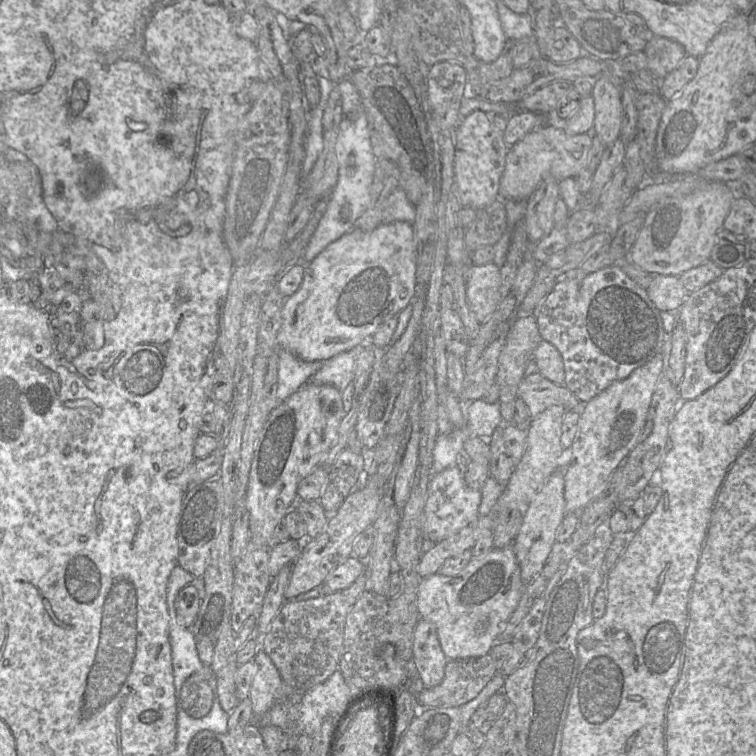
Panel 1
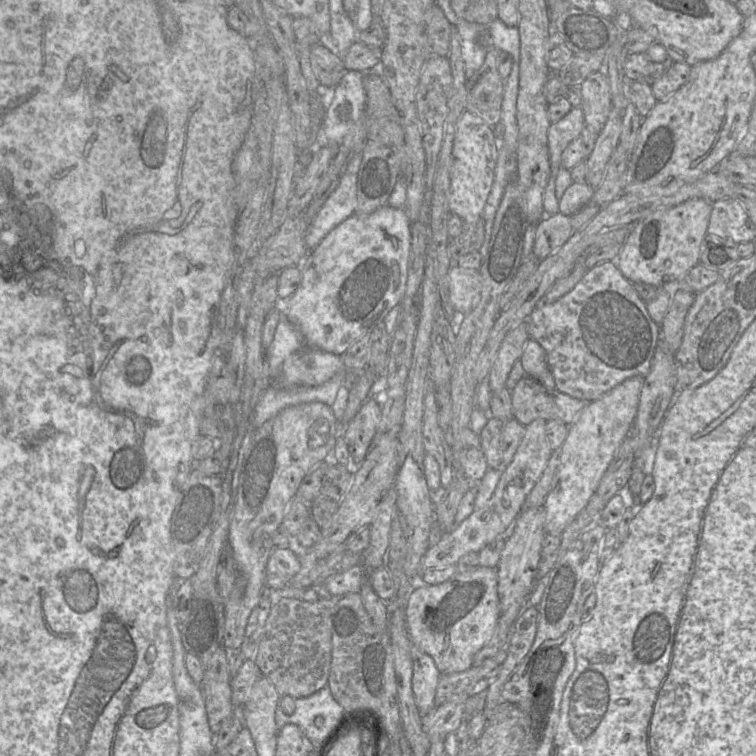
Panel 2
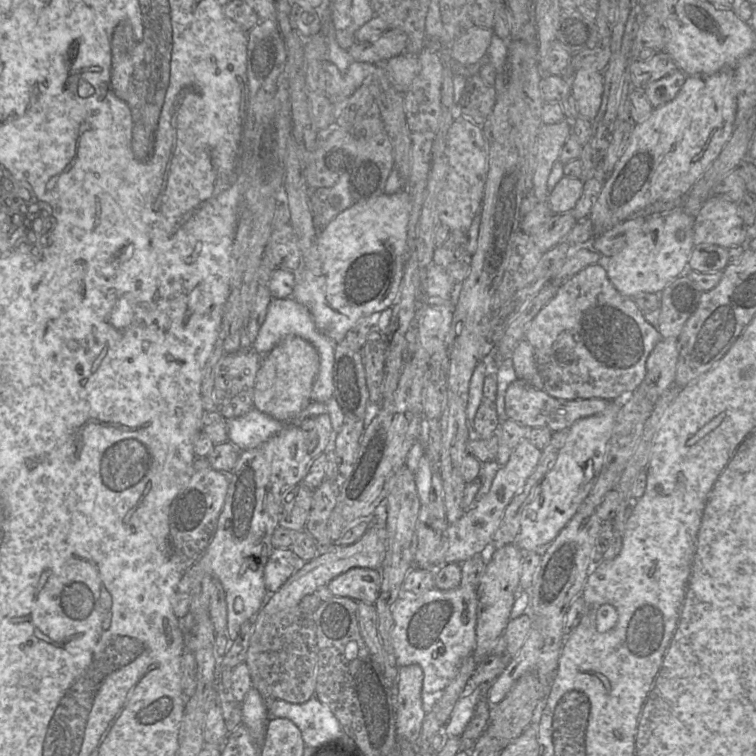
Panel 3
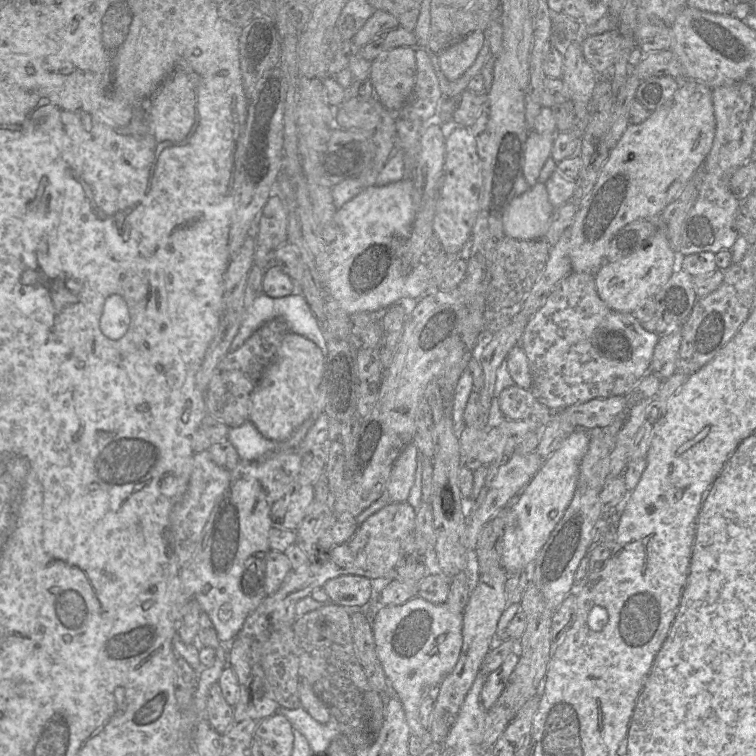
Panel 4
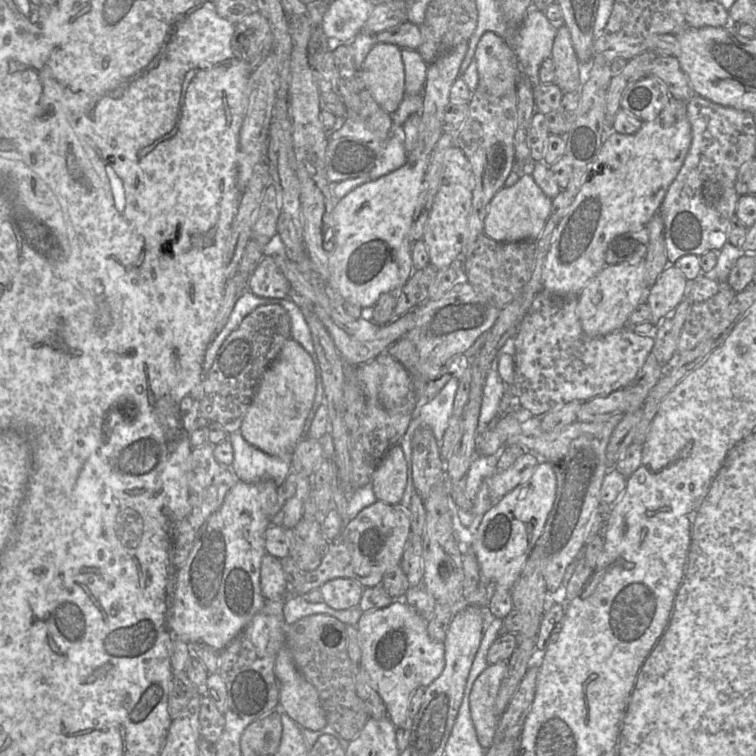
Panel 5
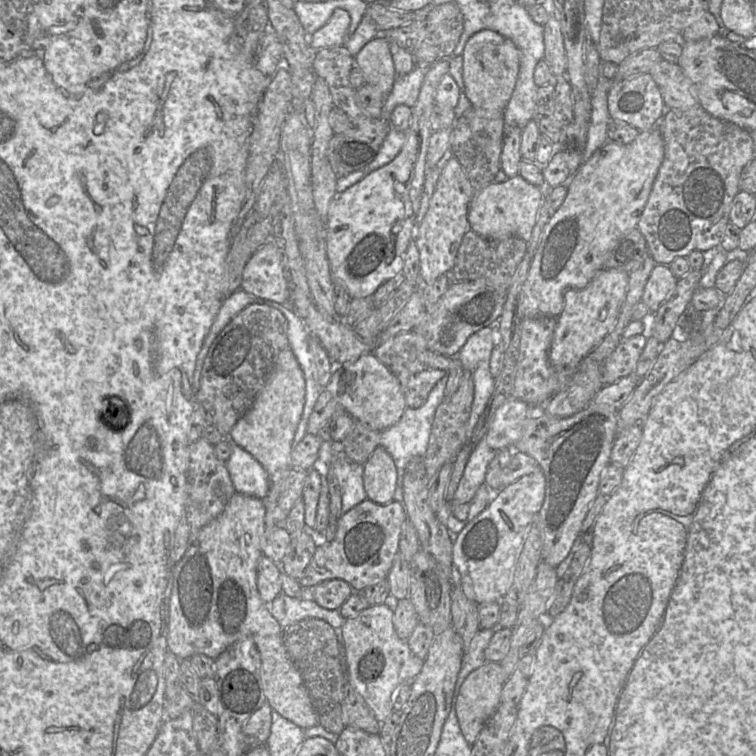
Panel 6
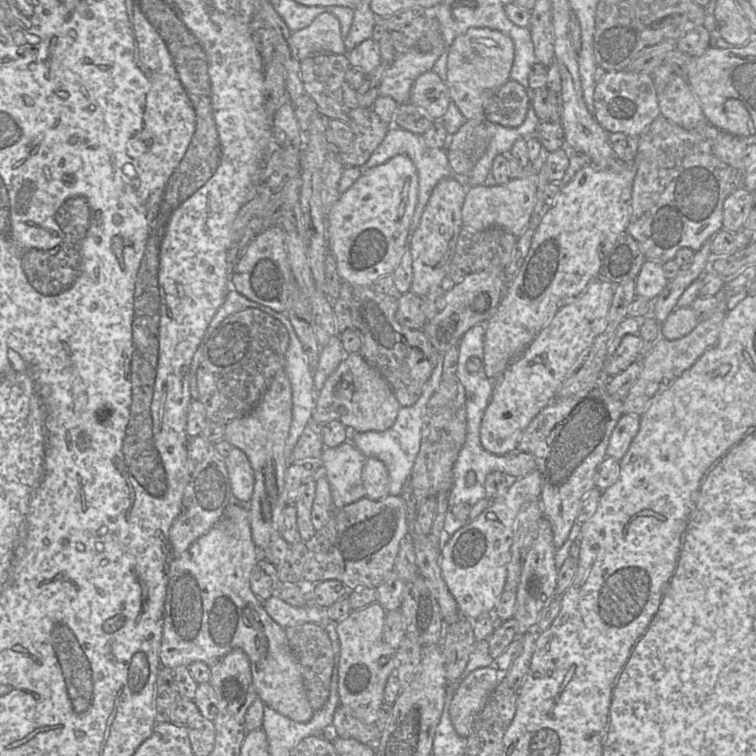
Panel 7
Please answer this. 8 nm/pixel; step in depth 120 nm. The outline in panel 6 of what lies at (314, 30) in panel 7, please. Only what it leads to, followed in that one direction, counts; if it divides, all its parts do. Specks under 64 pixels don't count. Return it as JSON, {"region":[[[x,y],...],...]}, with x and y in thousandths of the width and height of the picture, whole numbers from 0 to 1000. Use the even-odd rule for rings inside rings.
{"region":[[[444,12],[431,32],[409,48],[409,60],[417,66],[456,60],[462,33],[460,16]]]}

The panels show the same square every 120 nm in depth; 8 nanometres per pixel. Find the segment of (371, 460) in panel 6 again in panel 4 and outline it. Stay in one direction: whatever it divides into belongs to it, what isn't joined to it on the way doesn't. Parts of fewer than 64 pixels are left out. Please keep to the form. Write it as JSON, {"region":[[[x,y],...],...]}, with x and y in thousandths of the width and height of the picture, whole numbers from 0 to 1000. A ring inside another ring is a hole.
{"region":[[[541,586],[529,599],[511,640],[511,652],[519,664],[536,664],[549,638],[554,597]]]}

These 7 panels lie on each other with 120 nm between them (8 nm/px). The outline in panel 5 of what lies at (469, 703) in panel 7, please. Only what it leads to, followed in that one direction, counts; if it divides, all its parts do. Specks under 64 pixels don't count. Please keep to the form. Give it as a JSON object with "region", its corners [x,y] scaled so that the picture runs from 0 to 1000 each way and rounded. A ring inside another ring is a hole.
{"region":[[[660,874],[646,882],[627,901],[622,919],[622,944],[635,985],[643,992],[651,983],[660,948],[655,946],[655,930],[664,899],[672,885],[671,874]]]}

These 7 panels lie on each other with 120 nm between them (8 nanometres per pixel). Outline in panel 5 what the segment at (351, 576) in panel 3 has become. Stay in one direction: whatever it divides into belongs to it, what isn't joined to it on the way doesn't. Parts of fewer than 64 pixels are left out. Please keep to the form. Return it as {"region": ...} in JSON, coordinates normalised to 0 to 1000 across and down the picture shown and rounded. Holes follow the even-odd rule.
{"region":[[[443,765],[423,778],[427,796],[443,807],[455,807],[475,800],[483,776],[466,765]]]}

